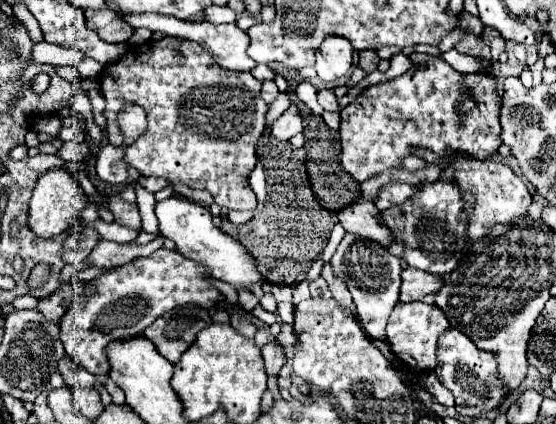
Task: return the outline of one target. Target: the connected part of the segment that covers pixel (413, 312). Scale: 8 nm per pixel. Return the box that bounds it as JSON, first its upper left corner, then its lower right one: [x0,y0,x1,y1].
[386,303,450,371]

